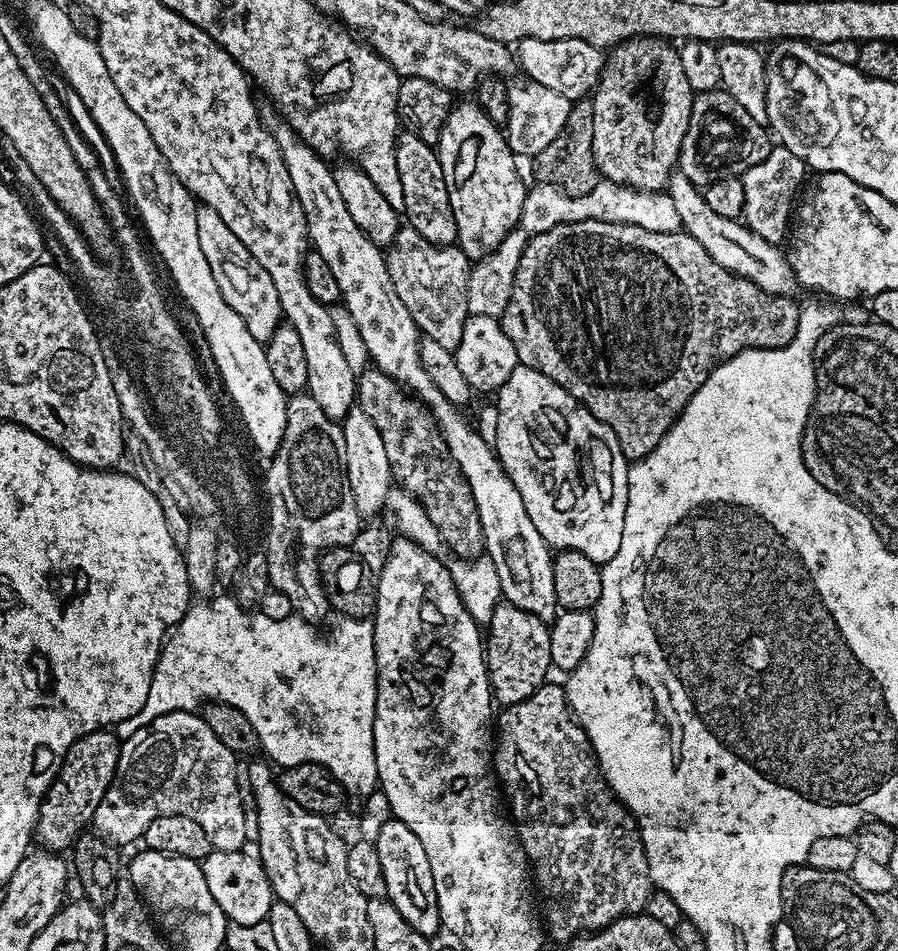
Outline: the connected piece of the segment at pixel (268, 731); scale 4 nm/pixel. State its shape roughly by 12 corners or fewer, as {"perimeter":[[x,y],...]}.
{"perimeter":[[235,595],[193,603],[127,738],[234,706],[273,765],[314,762],[390,819],[373,621],[324,637]]}

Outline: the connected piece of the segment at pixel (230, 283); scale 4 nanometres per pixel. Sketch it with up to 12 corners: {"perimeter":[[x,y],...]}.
{"perimeter":[[218,218],[198,240],[224,301],[267,343],[283,319],[265,267]]}

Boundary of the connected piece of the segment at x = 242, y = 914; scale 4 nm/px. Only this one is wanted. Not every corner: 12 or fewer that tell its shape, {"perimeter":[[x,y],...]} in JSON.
{"perimeter":[[217,852],[206,886],[233,924],[267,921],[272,883],[259,855]]}

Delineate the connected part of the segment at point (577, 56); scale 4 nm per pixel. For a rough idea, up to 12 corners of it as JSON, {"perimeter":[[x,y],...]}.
{"perimeter":[[578,38],[515,45],[527,79],[573,102],[595,89],[606,59]]}

